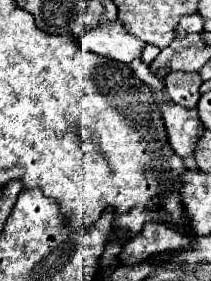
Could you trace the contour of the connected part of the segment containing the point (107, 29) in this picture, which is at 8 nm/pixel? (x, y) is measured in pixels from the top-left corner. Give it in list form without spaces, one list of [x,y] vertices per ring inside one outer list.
[[[105,22],[99,28],[89,30],[87,34],[79,36],[79,44],[87,52],[95,52],[125,64],[141,56],[143,48],[147,46],[147,42],[129,34],[121,22]]]

